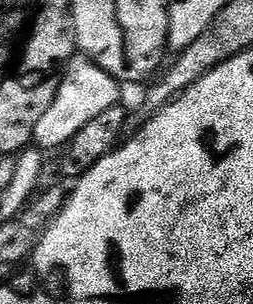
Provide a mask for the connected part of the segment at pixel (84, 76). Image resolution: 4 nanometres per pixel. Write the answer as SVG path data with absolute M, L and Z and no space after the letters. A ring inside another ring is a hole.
M77 53L73 55L64 68L62 85L58 85L58 93L54 93L54 101L46 108L46 114L34 125L32 143L45 153L59 152L68 146L74 133L79 133L90 121L95 121L105 109L114 109L121 106L120 90L122 84L115 79L106 69L93 63L87 55Z

